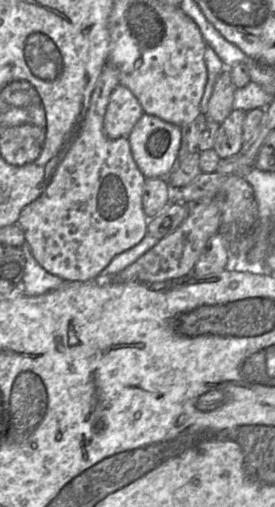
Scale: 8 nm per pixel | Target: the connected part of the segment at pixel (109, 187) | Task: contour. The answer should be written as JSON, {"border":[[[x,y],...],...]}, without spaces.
{"border":[[[108,62],[92,92],[89,108],[78,136],[57,166],[44,191],[21,210],[17,221],[38,264],[65,282],[89,281],[97,278],[116,255],[138,244],[147,234],[148,219],[142,208],[146,178],[133,159],[128,138],[110,139],[103,127],[110,95],[118,85],[120,85],[118,71]]]}

